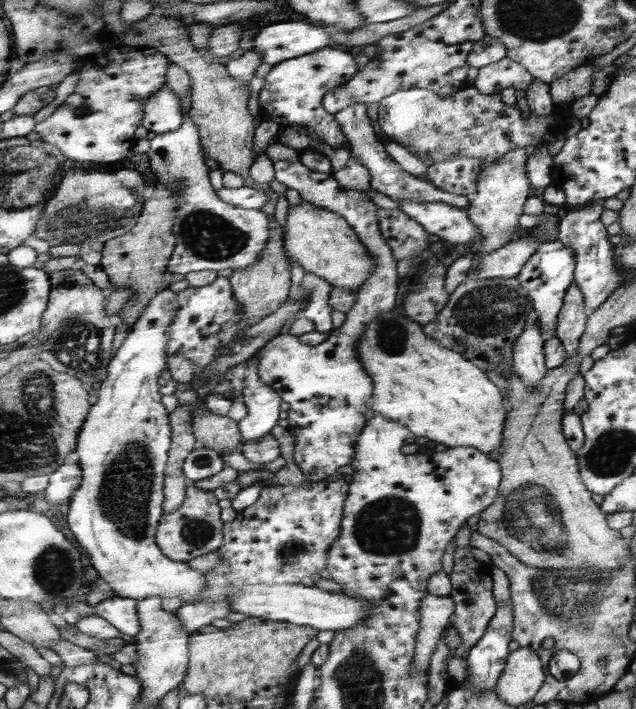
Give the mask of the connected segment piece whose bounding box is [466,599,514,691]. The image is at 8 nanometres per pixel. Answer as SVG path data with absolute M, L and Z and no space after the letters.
M512 600L497 602L497 613L485 636L471 649L467 683L475 689L494 689L508 662L508 645L513 640L514 613Z

